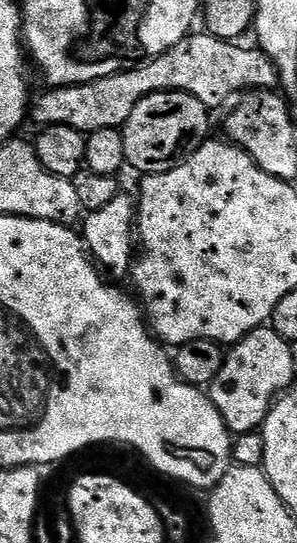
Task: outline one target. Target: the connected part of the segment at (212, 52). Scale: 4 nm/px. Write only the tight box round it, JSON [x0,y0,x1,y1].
[31,31,278,135]

